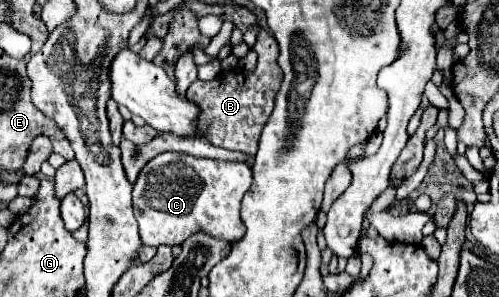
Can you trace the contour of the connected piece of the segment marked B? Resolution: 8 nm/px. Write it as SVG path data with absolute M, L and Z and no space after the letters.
M260 30L254 50L258 52L258 64L252 74L246 72L222 72L212 82L196 80L188 88L188 98L200 106L202 132L214 146L226 150L240 150L254 156L264 124L274 108L274 96L282 84L282 70L278 66L278 44L270 32Z

